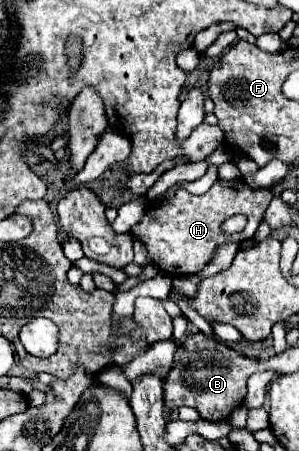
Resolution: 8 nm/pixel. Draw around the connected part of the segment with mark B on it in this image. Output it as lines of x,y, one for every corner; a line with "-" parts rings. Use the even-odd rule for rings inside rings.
191,334
183,344
179,344
175,366
169,372
169,380
163,384
165,408
191,406
203,420
229,420
231,412
243,404
247,394
247,378
255,372
265,370
265,364
243,356
239,350
215,342
205,334

